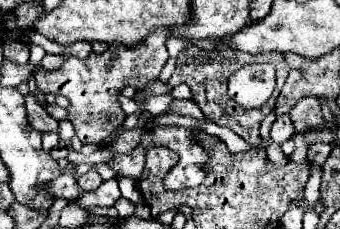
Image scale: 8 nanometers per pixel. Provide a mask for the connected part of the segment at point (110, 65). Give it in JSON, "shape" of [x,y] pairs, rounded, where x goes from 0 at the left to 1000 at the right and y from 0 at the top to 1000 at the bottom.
{"shape":[[[479,118],[479,127],[450,135],[450,153],[426,170],[426,188],[409,188],[391,214],[326,197],[297,240],[268,231],[256,258],[203,249],[185,275],[185,293],[168,310],[126,310],[126,301],[109,310],[103,319],[109,389],[126,406],[191,415],[203,432],[197,520],[215,537],[238,624],[297,624],[368,528],[368,493],[344,432],[350,406],[368,380],[397,380],[403,397],[415,397],[426,371],[438,371],[444,354],[468,336],[474,301],[485,293],[497,258],[497,231],[485,205],[491,153],[497,135]]]}

